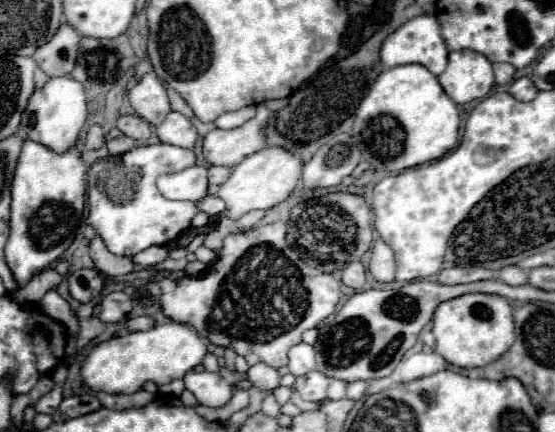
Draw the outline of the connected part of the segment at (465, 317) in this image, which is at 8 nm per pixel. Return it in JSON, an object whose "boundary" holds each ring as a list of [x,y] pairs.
{"boundary":[[[470,292],[470,294],[466,294],[466,296],[458,296],[458,298],[454,298],[454,300],[446,300],[446,302],[442,302],[438,308],[436,308],[436,312],[434,312],[434,318],[432,318],[432,334],[434,334],[434,338],[436,338],[436,352],[446,360],[446,362],[450,362],[450,364],[454,364],[454,366],[460,366],[460,369],[452,369],[452,372],[458,372],[458,374],[464,374],[464,376],[468,376],[465,373],[465,369],[462,372],[462,368],[476,368],[476,366],[486,366],[486,364],[490,364],[490,362],[494,362],[496,358],[500,358],[510,346],[512,346],[512,342],[514,342],[514,320],[512,320],[512,306],[510,306],[510,302],[504,298],[504,296],[494,296],[494,294],[484,294],[484,292]]]}

